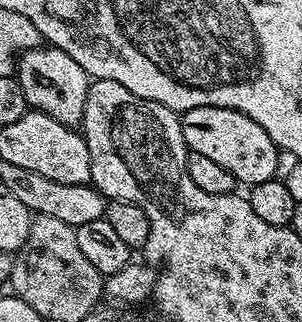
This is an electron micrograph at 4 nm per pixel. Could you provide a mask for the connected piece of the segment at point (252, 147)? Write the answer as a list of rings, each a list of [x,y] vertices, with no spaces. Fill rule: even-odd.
[[[197,107],[181,112],[184,141],[190,151],[217,161],[239,184],[253,185],[275,178],[278,172],[278,146],[244,113],[236,109],[220,109],[219,107]]]

